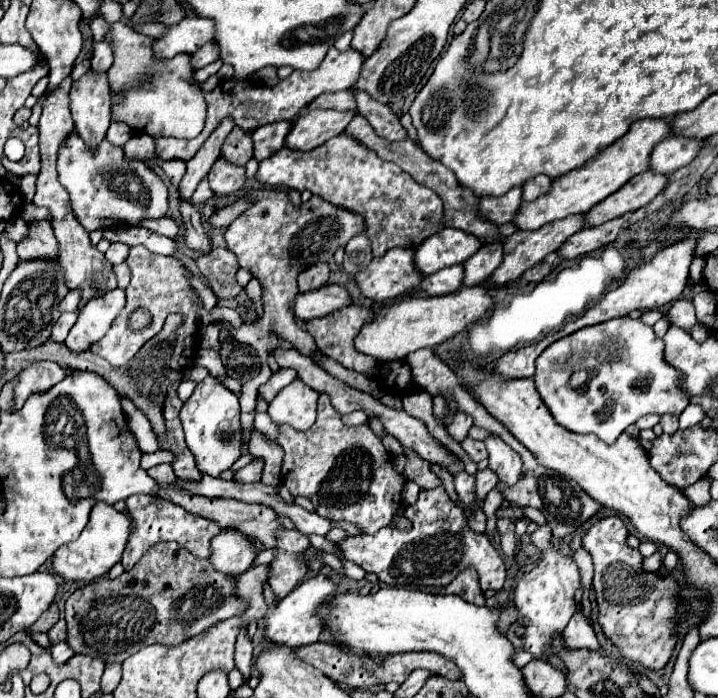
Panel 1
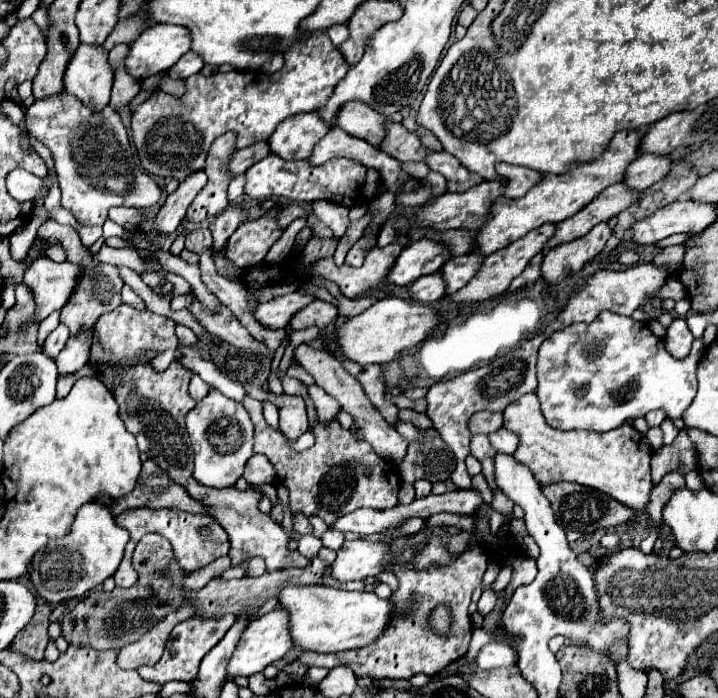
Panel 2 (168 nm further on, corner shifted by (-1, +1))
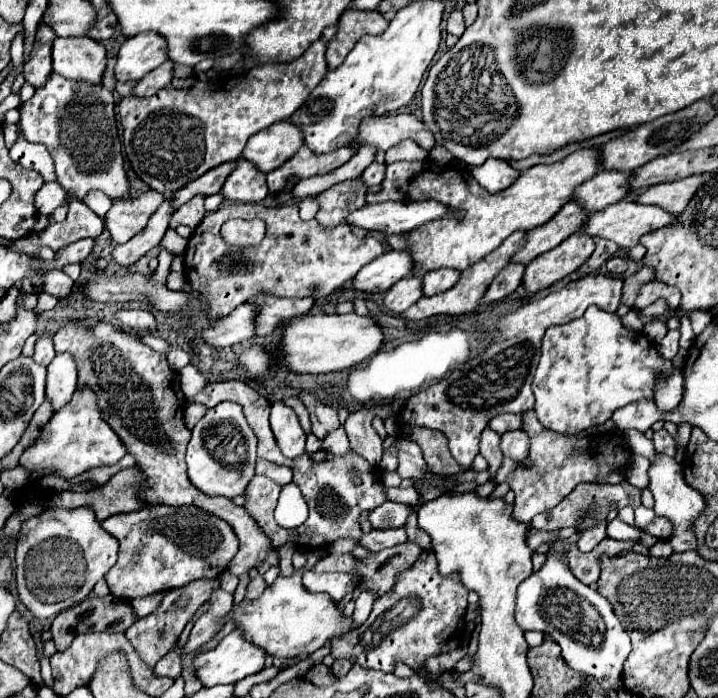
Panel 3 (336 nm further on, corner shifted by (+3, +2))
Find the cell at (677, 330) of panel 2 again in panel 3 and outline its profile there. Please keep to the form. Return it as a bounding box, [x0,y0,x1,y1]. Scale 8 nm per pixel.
[658,330,680,360]

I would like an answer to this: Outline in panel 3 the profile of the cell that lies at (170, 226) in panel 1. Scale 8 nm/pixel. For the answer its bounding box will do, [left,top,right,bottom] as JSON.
[84,192,112,218]

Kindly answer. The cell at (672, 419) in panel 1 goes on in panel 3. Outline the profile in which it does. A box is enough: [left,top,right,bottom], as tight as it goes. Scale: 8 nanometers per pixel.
[652,428,674,456]

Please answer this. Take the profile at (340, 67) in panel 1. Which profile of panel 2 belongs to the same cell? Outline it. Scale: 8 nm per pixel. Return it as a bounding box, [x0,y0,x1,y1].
[132,33,348,183]

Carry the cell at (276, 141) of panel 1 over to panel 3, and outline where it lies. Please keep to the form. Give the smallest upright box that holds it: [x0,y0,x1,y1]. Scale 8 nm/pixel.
[172,156,242,208]

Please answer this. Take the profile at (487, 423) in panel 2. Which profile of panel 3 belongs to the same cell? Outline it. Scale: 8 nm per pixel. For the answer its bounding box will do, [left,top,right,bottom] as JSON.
[488,414,522,434]

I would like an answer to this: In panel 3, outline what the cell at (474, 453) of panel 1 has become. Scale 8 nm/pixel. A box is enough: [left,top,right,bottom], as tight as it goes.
[480,428,502,482]

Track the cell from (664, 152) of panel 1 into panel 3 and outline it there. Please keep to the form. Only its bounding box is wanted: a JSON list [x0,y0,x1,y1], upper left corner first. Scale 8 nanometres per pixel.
[574,170,632,212]

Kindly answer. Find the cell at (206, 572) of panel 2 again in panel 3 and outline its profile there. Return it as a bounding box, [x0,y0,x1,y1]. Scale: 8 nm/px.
[132,592,164,618]

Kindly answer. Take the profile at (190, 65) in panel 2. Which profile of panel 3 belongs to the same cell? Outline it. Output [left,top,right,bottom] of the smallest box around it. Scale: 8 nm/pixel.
[134,60,174,96]

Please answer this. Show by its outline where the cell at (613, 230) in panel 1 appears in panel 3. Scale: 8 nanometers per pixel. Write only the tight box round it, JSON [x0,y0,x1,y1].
[524,232,594,294]

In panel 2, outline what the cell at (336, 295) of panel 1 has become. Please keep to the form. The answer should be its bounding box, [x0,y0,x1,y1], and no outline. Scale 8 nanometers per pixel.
[254,291,314,329]

